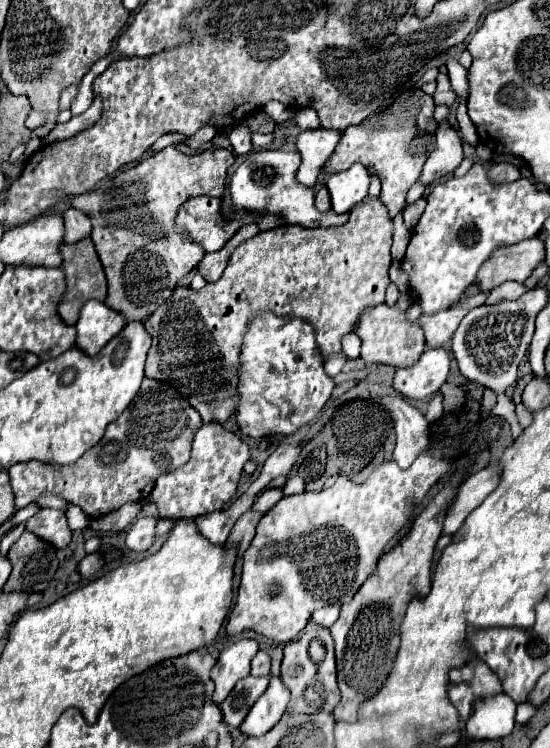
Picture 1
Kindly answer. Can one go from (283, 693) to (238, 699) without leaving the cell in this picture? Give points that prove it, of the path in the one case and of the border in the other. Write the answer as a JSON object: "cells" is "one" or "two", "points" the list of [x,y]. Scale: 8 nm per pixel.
{"cells":"two","points":[[240,727],[253,704],[268,688],[269,675]]}

